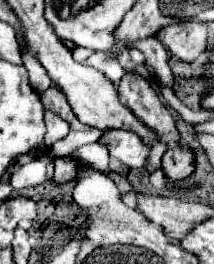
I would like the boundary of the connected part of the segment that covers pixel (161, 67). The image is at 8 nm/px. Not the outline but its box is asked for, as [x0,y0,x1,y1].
[124,37,172,87]

